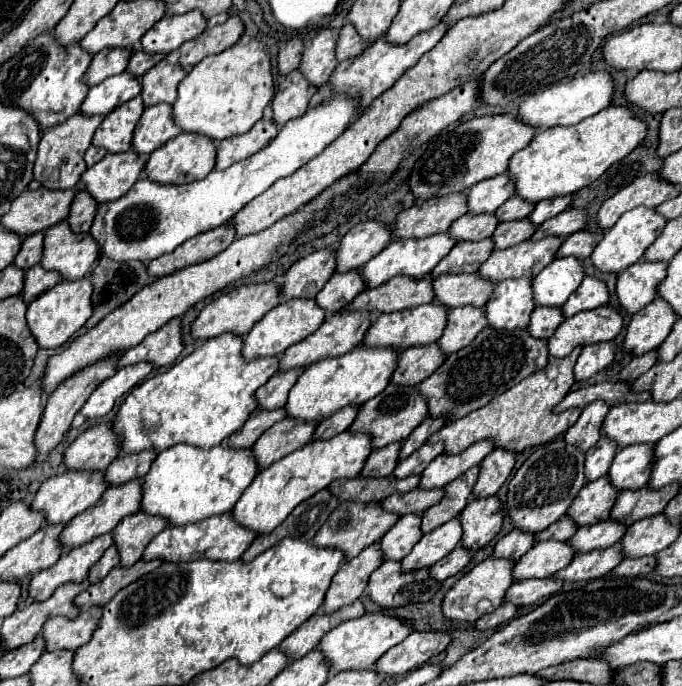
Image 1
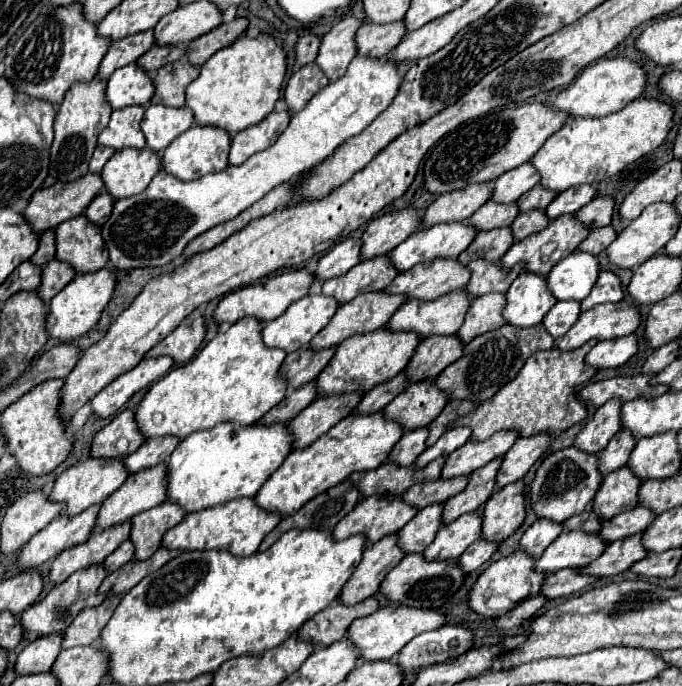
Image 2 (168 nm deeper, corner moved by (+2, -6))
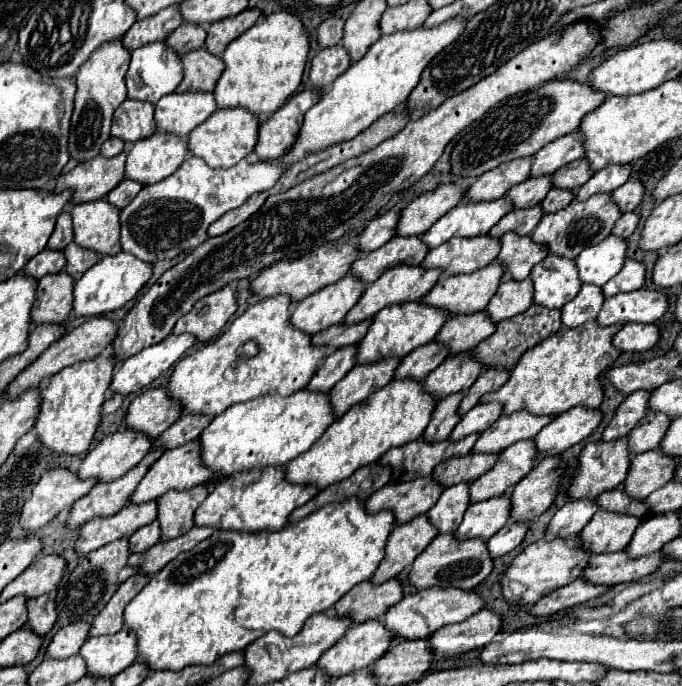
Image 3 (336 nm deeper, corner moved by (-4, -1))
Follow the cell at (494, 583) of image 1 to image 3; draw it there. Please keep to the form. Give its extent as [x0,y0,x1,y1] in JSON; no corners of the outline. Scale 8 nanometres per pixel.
[502,537,590,605]

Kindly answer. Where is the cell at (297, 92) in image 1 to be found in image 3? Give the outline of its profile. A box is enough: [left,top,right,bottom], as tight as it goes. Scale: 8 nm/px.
[308,45,350,89]

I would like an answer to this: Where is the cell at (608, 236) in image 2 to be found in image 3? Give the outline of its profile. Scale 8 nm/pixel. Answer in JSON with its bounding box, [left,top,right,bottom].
[610,213,638,239]

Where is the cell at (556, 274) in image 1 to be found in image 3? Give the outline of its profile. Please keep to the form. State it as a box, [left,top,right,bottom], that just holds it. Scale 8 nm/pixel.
[576,235,626,287]

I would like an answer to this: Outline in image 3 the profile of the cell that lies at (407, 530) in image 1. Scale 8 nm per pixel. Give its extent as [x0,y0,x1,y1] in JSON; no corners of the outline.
[428,483,468,533]

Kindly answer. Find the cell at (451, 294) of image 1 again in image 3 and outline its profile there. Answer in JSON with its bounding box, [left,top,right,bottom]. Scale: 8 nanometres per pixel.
[496,233,548,281]

